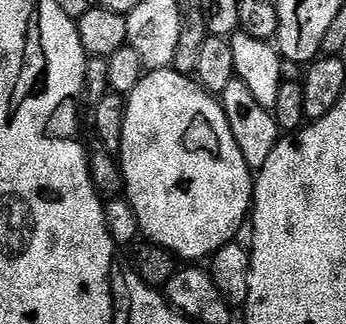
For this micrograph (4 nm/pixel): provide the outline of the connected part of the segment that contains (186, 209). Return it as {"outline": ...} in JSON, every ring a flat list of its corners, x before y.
{"outline":[[171,67,158,68,141,75,140,80,134,86,132,92,127,93,124,105,124,120,121,123,121,138,118,155,120,155,120,172,124,175,124,192,128,195,128,204,136,215,136,224,144,231,143,239,151,242,157,248,163,248,165,252,184,262,200,262,200,259,211,257,212,253,231,245,240,223,247,221,252,207,254,195,254,172,245,163,239,147,228,125,228,118,221,106,221,101,215,95,209,94,200,87,195,79,183,76,180,72,172,72]]}

